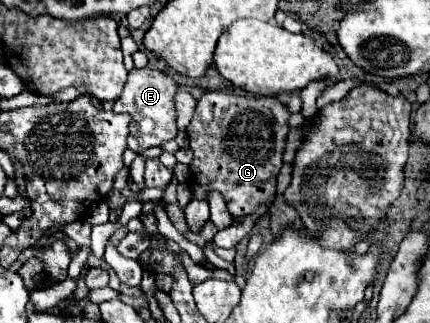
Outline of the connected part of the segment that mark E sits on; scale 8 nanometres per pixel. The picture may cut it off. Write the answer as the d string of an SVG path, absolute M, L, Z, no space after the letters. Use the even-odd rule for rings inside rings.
M134 69L128 73L126 87L122 95L114 101L114 111L116 113L130 113L132 123L130 123L130 135L128 135L128 147L134 153L142 153L148 147L162 145L164 141L170 141L176 137L178 127L176 127L176 111L174 111L174 93L178 85L164 73L156 69Z

